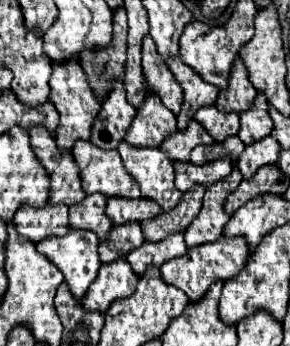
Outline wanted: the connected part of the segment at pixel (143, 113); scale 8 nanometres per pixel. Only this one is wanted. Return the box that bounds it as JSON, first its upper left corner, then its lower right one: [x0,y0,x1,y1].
[126,92,176,148]

